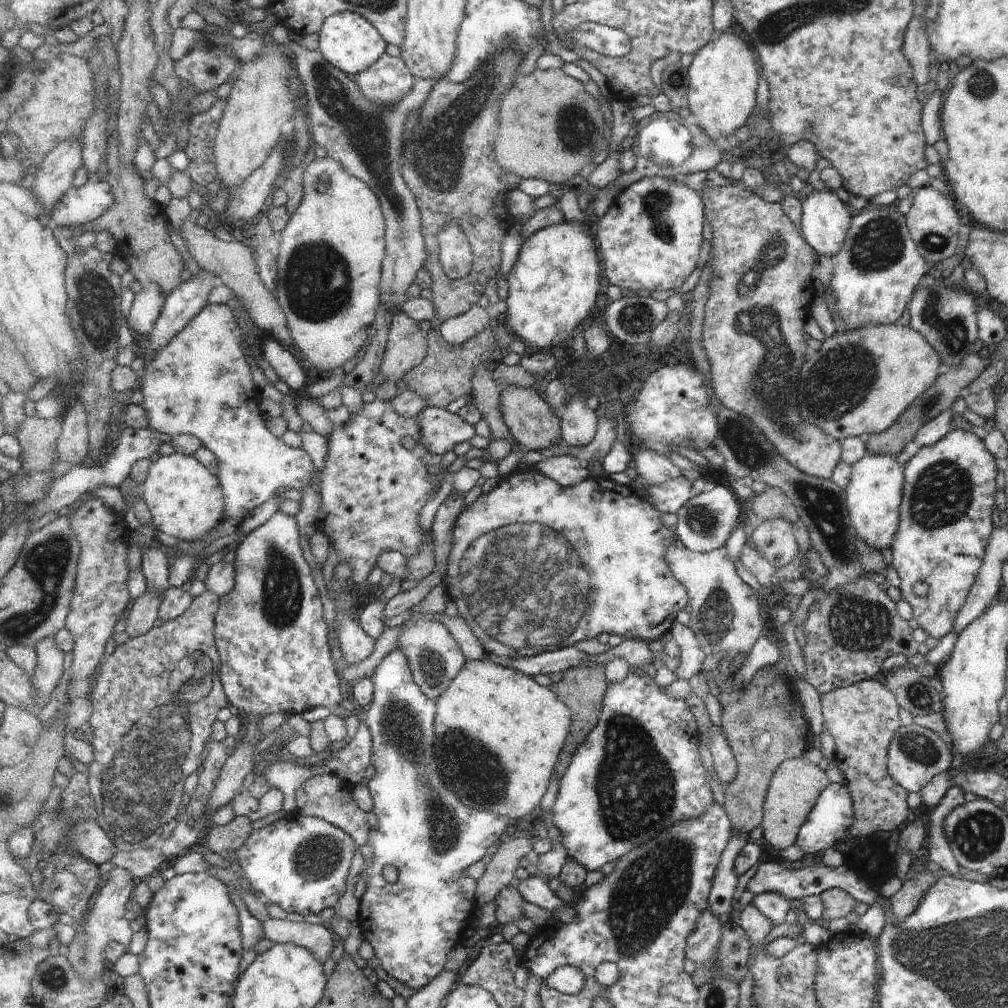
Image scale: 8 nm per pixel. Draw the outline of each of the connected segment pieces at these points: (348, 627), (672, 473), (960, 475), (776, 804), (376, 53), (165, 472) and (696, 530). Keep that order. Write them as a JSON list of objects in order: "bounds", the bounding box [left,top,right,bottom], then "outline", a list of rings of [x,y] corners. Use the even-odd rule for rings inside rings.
[{"bounds":[337,616,375,664],"outline":[[[343,616],[337,620],[340,624],[340,638],[346,659],[353,664],[367,660],[375,650],[375,639],[371,638],[357,620]]]},{"bounds":[634,445,681,486],"outline":[[[641,445],[639,451],[636,452],[634,462],[641,484],[660,486],[661,483],[678,479],[681,476],[681,469],[670,459]]]},{"bounds":[889,428,1000,640],"outline":[[[952,428],[942,439],[935,442],[935,444],[919,447],[915,455],[903,465],[903,486],[901,491],[901,502],[898,508],[898,527],[889,548],[891,555],[890,566],[893,567],[893,570],[895,570],[897,576],[899,576],[900,585],[898,589],[900,596],[906,600],[907,604],[911,607],[911,616],[913,620],[917,622],[917,628],[921,628],[924,633],[927,633],[927,636],[931,636],[931,638],[935,638],[935,640],[939,640],[942,636],[945,636],[948,632],[952,631],[952,622],[957,616],[958,610],[963,606],[968,590],[973,584],[975,575],[978,573],[978,570],[982,565],[982,558],[984,557],[984,552],[992,532],[991,512],[994,510],[993,493],[996,491],[995,476],[997,476],[997,470],[999,467],[1000,463],[985,448],[980,432],[974,431],[970,433],[961,429]],[[917,580],[927,584],[926,595],[917,596],[913,593],[913,584],[915,584]]]},{"bounds":[760,757,829,851],"outline":[[[802,757],[787,759],[778,764],[772,772],[762,808],[760,826],[763,838],[775,850],[781,851],[795,844],[808,812],[814,805],[818,794],[829,784],[825,771]]]},{"bounds":[318,11,388,76],"outline":[[[349,11],[330,16],[325,20],[318,36],[319,50],[323,56],[351,76],[372,67],[387,50],[388,41],[384,39],[376,25],[371,24],[360,14]]]},{"bounds":[141,452,226,541],"outline":[[[176,452],[168,457],[159,456],[155,458],[141,491],[155,528],[174,536],[178,540],[196,541],[200,537],[205,537],[206,533],[213,532],[215,527],[221,524],[225,516],[226,502],[224,488],[221,486],[219,478],[211,474],[197,460],[197,457],[182,455]]]},{"bounds":[676,485,744,553],"outline":[[[717,485],[714,489],[708,487],[701,494],[690,498],[689,502],[676,512],[676,533],[687,549],[698,553],[713,552],[726,546],[731,532],[735,529],[734,525],[737,526],[739,514],[744,510],[744,504],[729,488],[722,485]]]}]

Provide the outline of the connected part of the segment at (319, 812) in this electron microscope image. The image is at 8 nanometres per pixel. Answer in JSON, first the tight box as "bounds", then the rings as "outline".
{"bounds":[300,773,372,846],"outline":[[[335,773],[315,775],[304,782],[303,788],[308,794],[308,805],[303,807],[300,812],[305,816],[319,817],[337,825],[348,832],[359,846],[363,846],[363,844],[369,844],[372,828],[369,827],[369,822],[367,822],[367,812],[361,810],[353,800],[353,794],[351,794],[353,787],[352,782],[343,780]]]}

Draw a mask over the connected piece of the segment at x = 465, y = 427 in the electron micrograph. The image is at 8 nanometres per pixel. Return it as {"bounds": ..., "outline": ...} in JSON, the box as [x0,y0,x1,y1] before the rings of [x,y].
{"bounds":[416,407,477,456],"outline":[[[439,407],[424,408],[416,416],[420,421],[423,442],[428,452],[445,456],[455,444],[469,442],[477,430],[457,414]]]}

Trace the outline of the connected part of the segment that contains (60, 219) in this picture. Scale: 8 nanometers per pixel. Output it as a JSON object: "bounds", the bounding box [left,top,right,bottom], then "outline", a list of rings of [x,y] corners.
{"bounds":[50,180,115,228],"outline":[[[89,180],[83,187],[67,191],[50,216],[53,225],[81,228],[102,217],[115,201],[112,186],[106,180]]]}

